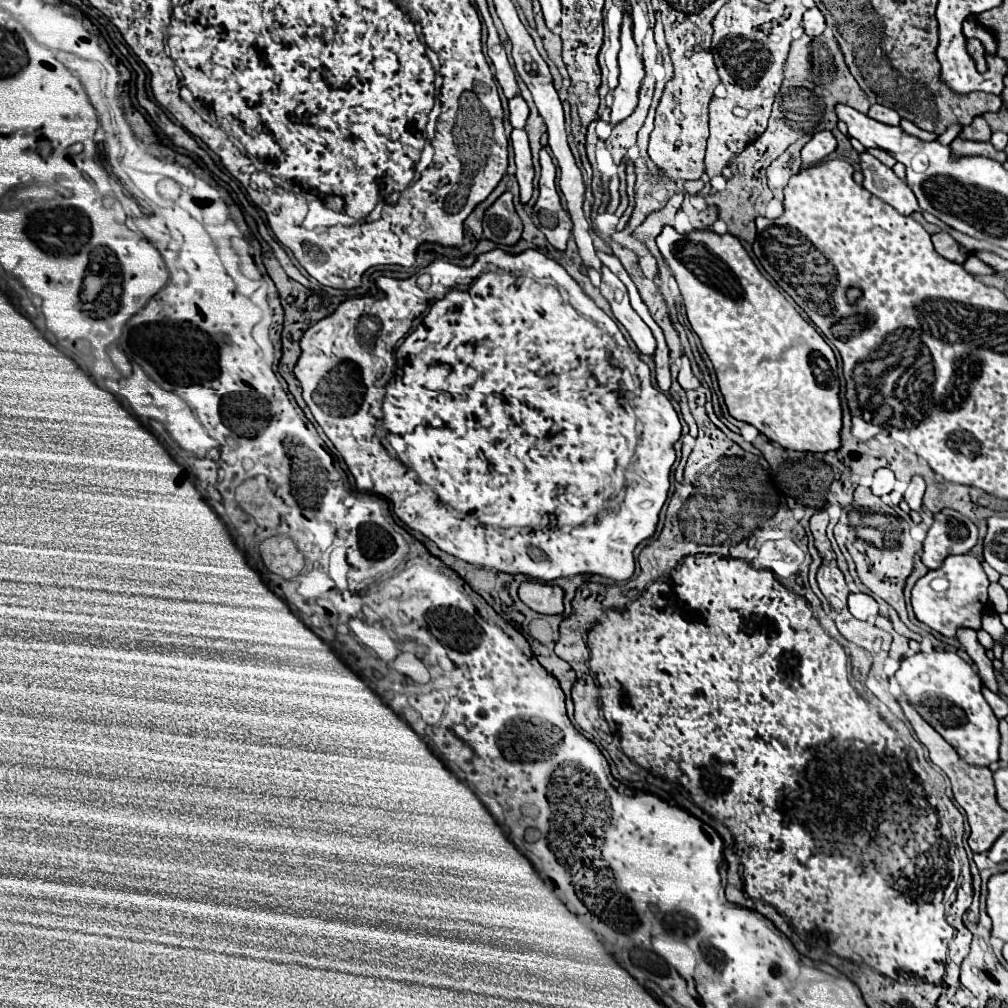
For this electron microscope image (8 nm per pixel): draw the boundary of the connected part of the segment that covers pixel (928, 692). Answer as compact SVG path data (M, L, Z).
M950 651L916 653L902 661L894 677L908 695L912 707L958 751L960 759L972 765L990 765L998 761L998 719L982 697L978 673L964 659Z

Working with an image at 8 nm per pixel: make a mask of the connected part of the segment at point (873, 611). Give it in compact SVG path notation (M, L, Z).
M850 593L848 595L848 607L850 607L850 613L856 619L874 623L876 617L878 617L878 603L874 601L872 595L866 595L866 593Z

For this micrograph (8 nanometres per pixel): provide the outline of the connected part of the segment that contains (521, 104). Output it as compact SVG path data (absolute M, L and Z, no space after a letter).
M518 95L518 97L510 99L508 105L510 105L510 123L512 123L512 127L514 129L524 129L526 119L528 119L528 113L530 113L526 101Z

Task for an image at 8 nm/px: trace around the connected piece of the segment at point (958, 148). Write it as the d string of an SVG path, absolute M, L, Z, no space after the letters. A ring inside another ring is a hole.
M956 137L952 141L952 151L954 151L954 155L984 155L984 157L990 157L1000 163L1007 161L1006 153L997 151L988 141L980 143L980 141L966 141L966 139Z

